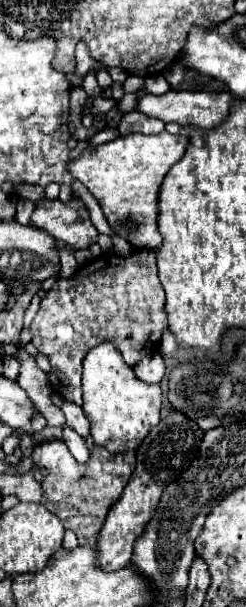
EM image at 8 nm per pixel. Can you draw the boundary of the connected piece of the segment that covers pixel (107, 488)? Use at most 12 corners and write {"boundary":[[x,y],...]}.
{"boundary":[[63,440],[37,444],[41,504],[93,548],[135,452],[91,448],[79,464]]}

